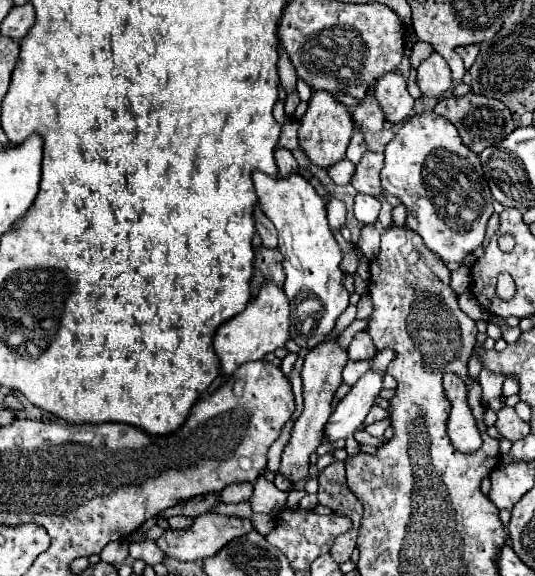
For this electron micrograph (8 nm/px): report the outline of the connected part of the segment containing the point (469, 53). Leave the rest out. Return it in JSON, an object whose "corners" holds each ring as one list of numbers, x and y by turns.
{"corners":[[467,45,467,47,455,47,455,51,457,51,457,53,459,53,459,57,463,59,463,63,465,63,465,69,469,69,469,67,473,65,473,61,475,61,477,53,479,53,479,45]]}

